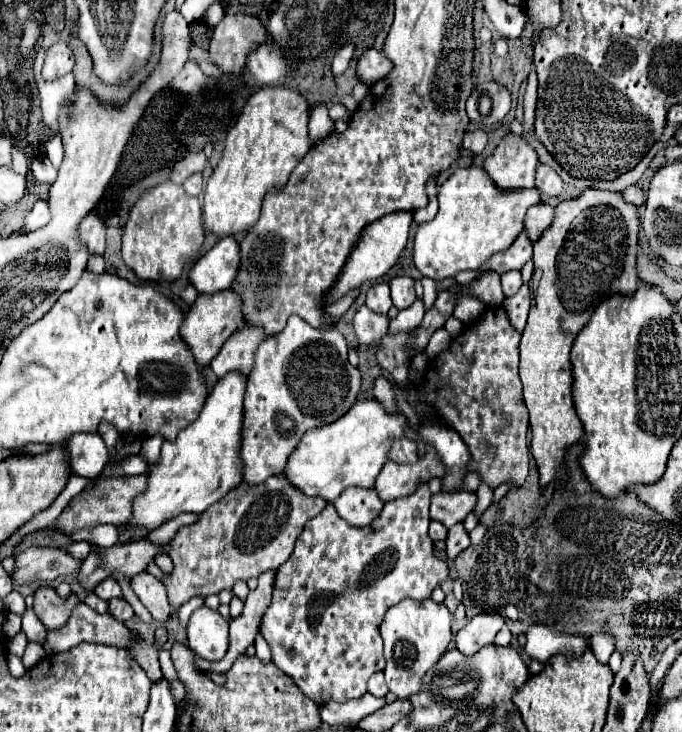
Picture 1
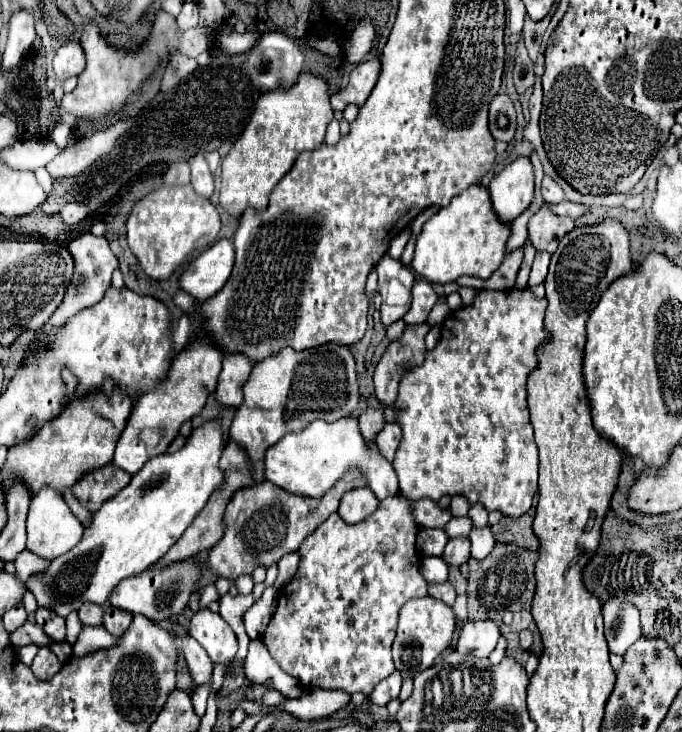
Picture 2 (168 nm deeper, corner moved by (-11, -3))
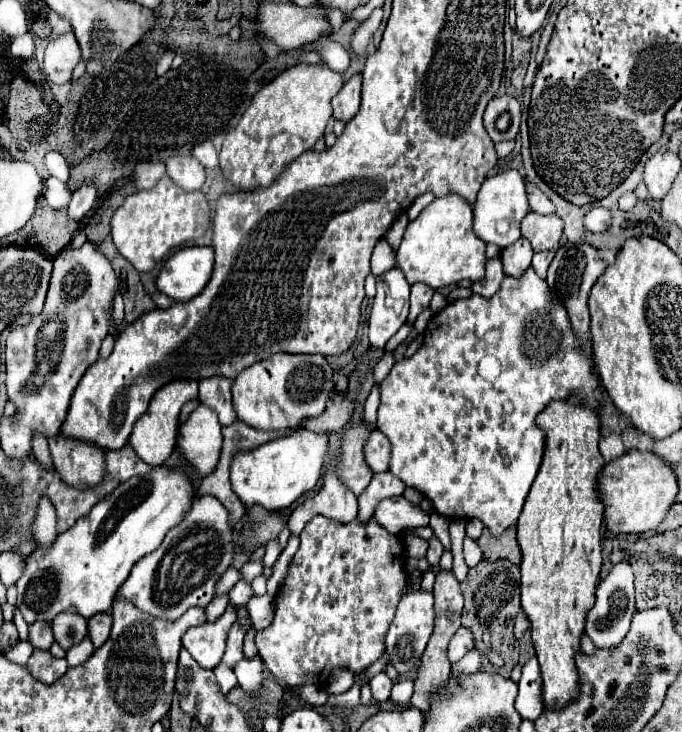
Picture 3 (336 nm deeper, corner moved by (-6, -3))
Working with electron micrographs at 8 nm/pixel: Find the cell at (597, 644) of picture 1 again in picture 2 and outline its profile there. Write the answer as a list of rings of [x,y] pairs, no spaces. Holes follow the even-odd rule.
[[[610,597],[602,605],[602,617],[604,617],[604,633],[606,633],[604,637],[608,641],[610,653],[624,655],[628,647],[634,645],[642,635],[638,609],[628,601]]]

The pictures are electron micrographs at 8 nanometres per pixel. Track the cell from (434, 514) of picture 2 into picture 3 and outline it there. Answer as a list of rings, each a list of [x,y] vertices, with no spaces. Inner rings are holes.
[[[403,495],[381,501],[373,515],[391,533],[401,533],[405,529],[417,529],[427,525],[427,513],[407,501]]]

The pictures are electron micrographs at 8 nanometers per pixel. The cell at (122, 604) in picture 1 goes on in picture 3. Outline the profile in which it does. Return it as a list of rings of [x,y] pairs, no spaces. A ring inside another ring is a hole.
[[[97,613],[87,623],[89,623],[89,637],[91,637],[93,645],[95,647],[103,645],[107,641],[107,637],[111,635],[111,625],[113,625],[111,613]]]

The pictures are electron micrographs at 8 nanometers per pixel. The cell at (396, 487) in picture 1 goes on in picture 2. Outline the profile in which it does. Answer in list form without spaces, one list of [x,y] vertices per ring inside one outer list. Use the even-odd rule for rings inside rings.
[[[508,289],[508,291],[478,291],[474,303],[460,307],[458,311],[450,311],[448,317],[442,323],[442,333],[440,341],[432,351],[426,353],[424,365],[416,365],[416,369],[408,369],[404,377],[400,379],[400,389],[398,389],[398,399],[396,399],[396,421],[402,427],[402,441],[400,449],[396,451],[394,459],[394,469],[400,479],[400,493],[410,499],[420,499],[428,497],[432,501],[440,501],[444,495],[454,497],[462,495],[468,499],[470,505],[480,503],[486,511],[500,511],[506,517],[520,517],[532,507],[532,499],[538,487],[538,449],[534,443],[534,433],[528,417],[528,405],[526,405],[526,383],[530,373],[538,367],[538,357],[536,351],[548,343],[548,329],[544,325],[544,313],[546,313],[546,297],[538,299],[530,289]]]

